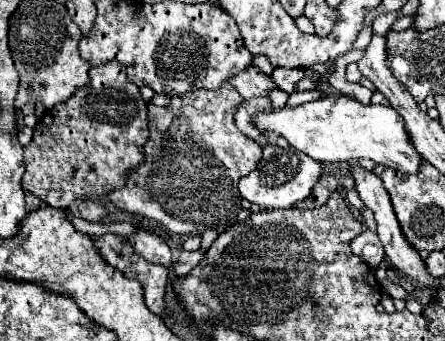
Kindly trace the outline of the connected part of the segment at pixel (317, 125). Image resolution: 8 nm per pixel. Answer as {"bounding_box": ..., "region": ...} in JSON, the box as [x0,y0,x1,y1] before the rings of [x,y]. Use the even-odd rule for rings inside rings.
{"bounding_box":[255,95,425,175],"region":[[[347,95],[319,97],[299,107],[259,113],[255,123],[265,131],[283,135],[289,145],[323,163],[357,163],[359,159],[371,159],[409,175],[415,175],[421,169],[421,163],[425,163],[425,157],[413,147],[409,131],[393,107],[373,103],[363,105]]]}

